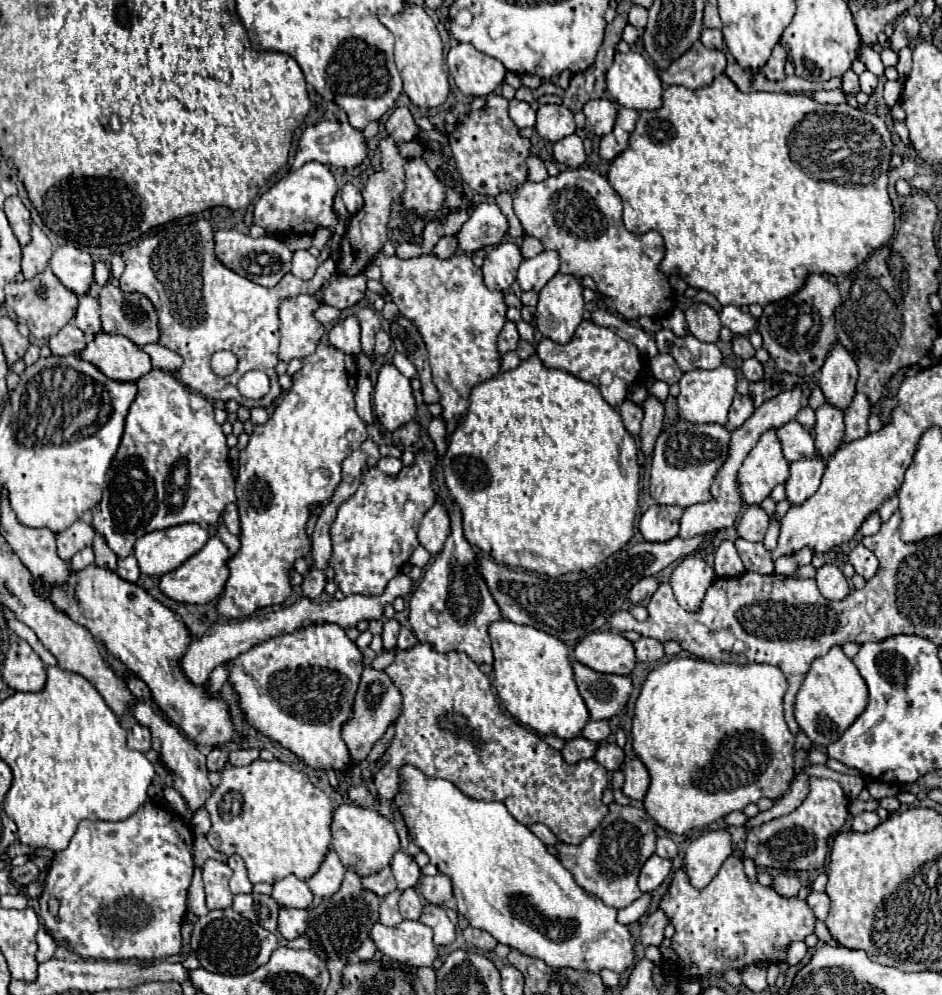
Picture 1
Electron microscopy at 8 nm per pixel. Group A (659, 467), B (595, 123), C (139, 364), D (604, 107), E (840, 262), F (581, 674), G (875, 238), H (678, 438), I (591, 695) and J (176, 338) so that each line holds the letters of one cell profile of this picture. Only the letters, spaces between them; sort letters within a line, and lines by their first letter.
A H
B D
C
E G
F I
J

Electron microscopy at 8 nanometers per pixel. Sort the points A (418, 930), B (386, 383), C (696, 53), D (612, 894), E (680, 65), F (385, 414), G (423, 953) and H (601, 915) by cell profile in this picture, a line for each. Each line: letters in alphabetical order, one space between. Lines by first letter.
A G
B F
C E
D
H

